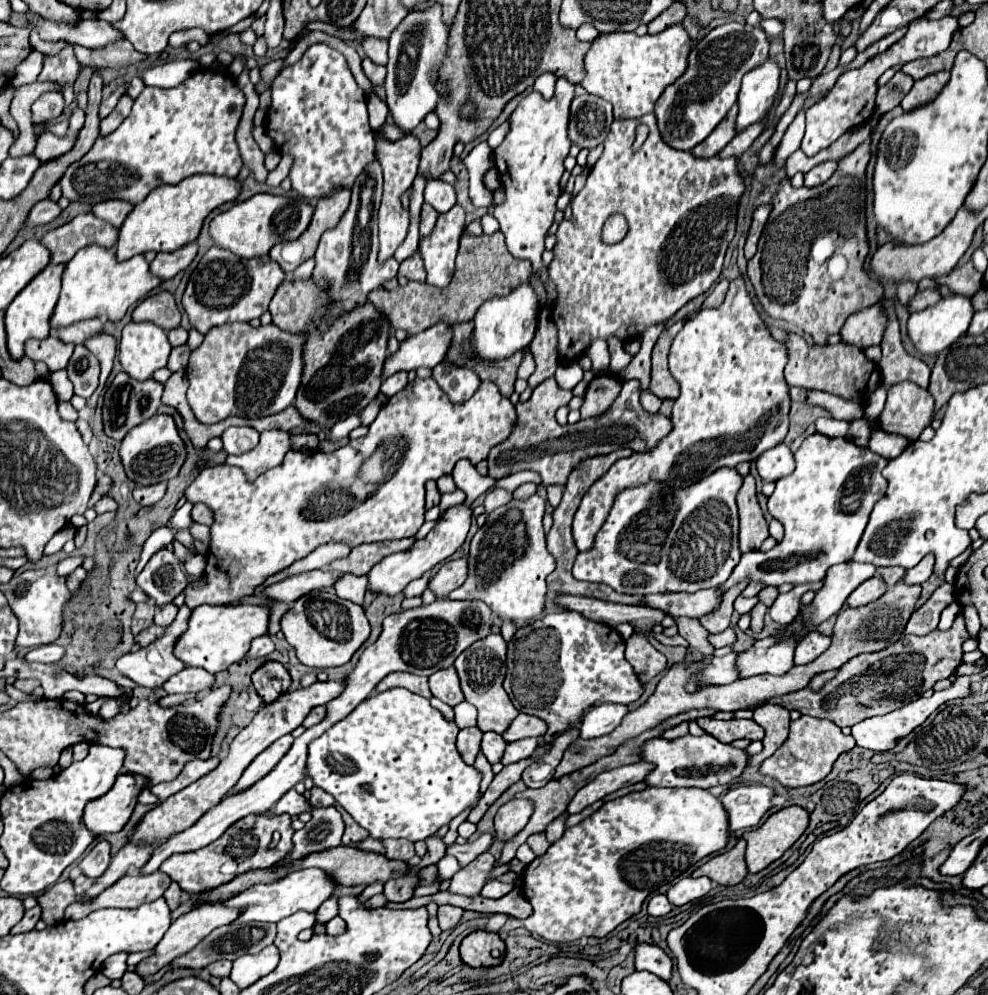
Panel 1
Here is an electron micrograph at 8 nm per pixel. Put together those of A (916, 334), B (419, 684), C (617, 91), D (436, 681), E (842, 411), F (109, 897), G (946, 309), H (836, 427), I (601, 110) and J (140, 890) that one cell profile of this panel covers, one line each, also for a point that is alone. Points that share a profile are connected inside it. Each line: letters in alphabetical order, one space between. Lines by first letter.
A G
B
C
D
E
F J
H
I

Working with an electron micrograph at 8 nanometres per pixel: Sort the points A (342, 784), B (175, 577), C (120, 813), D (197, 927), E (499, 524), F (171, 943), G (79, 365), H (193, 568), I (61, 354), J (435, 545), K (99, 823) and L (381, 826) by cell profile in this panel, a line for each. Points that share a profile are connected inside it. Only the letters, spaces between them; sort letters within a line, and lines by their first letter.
A L
B
C K
D F
E
G
H
I
J

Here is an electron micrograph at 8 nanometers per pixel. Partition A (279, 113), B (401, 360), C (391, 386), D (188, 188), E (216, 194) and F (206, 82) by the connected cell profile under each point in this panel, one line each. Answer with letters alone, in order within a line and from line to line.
A
B
C
D E
F

